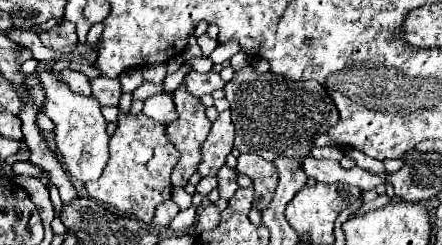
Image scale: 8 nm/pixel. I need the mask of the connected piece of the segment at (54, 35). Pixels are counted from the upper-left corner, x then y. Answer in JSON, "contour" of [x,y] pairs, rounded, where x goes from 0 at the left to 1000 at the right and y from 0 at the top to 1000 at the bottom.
{"contour":[[[147,69],[133,78],[133,94],[124,110],[106,118],[106,127],[84,127],[84,143],[102,192],[133,208],[133,216],[161,216],[165,192],[174,184],[170,102],[161,86],[152,86]]]}

